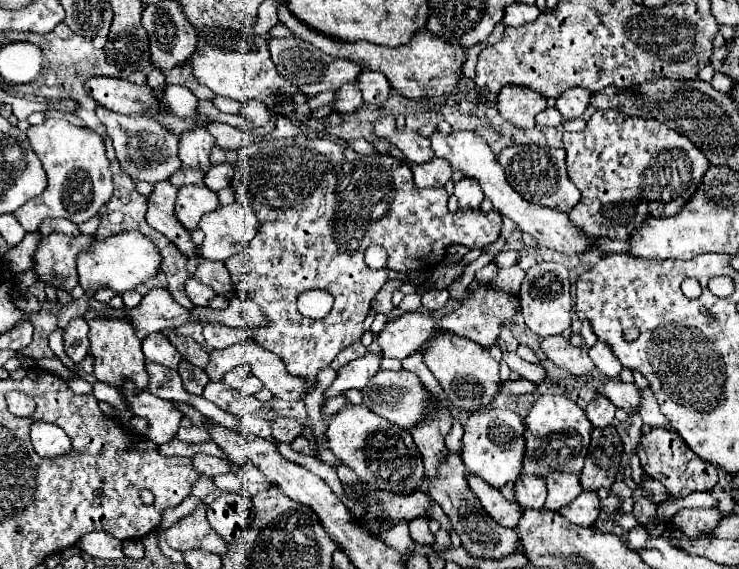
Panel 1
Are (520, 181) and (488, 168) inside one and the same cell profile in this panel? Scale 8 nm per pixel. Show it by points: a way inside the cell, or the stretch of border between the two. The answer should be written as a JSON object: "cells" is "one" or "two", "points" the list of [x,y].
{"cells":"two","points":[[497,157],[500,166],[504,169],[508,184],[524,200],[569,213]]}

